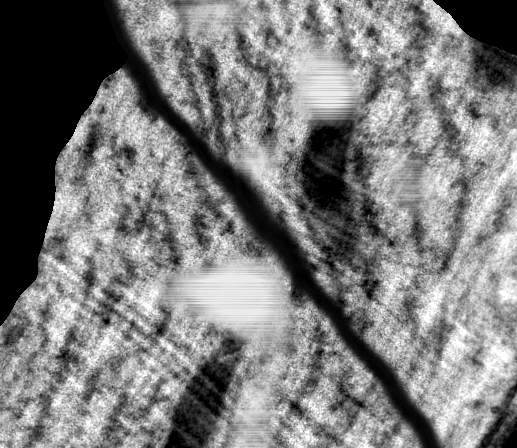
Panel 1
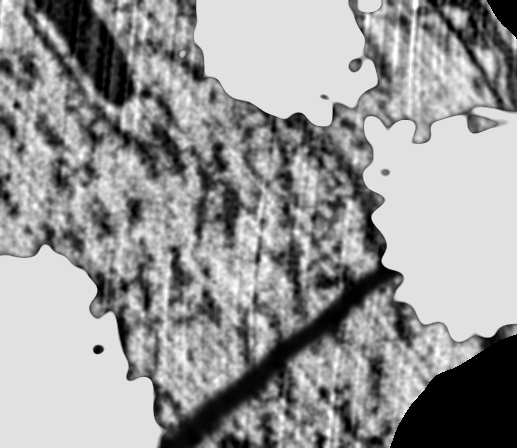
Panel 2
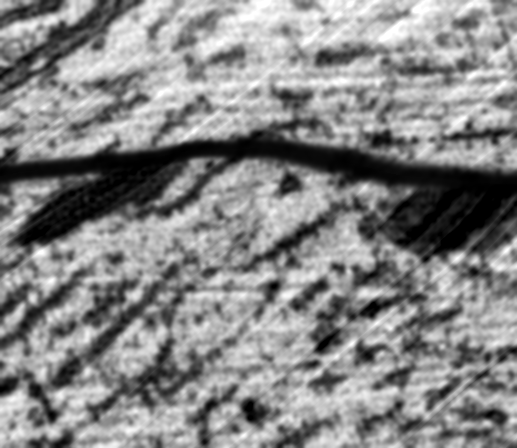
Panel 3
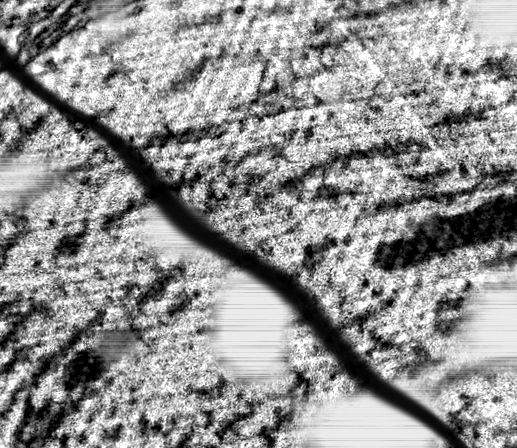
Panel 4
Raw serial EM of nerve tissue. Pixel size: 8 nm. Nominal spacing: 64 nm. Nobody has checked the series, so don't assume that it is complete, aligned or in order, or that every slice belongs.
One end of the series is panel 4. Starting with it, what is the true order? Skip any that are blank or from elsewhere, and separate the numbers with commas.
4, 2, 1, 3

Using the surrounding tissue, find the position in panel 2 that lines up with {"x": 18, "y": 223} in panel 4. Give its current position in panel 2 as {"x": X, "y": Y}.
{"x": 385, "y": 321}

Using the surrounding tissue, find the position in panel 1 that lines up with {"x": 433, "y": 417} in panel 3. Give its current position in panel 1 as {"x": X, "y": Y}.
{"x": 27, "y": 310}

